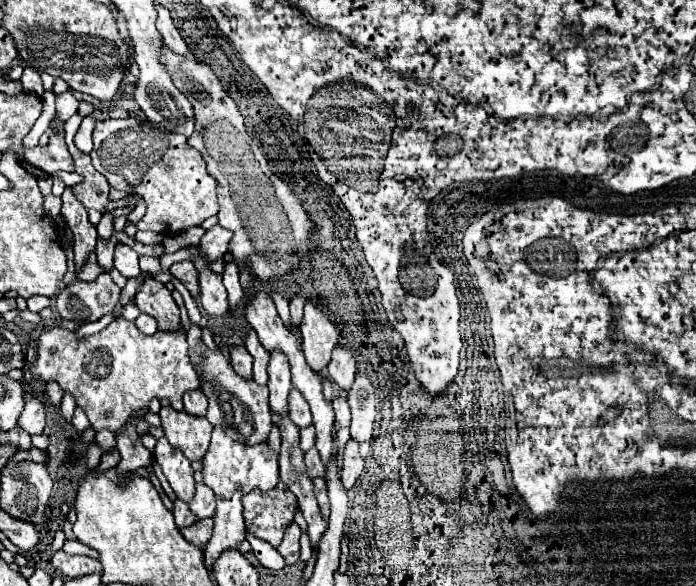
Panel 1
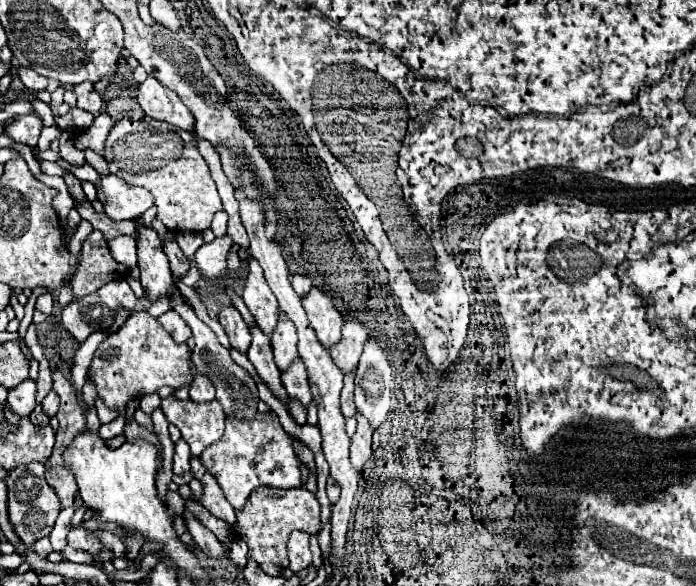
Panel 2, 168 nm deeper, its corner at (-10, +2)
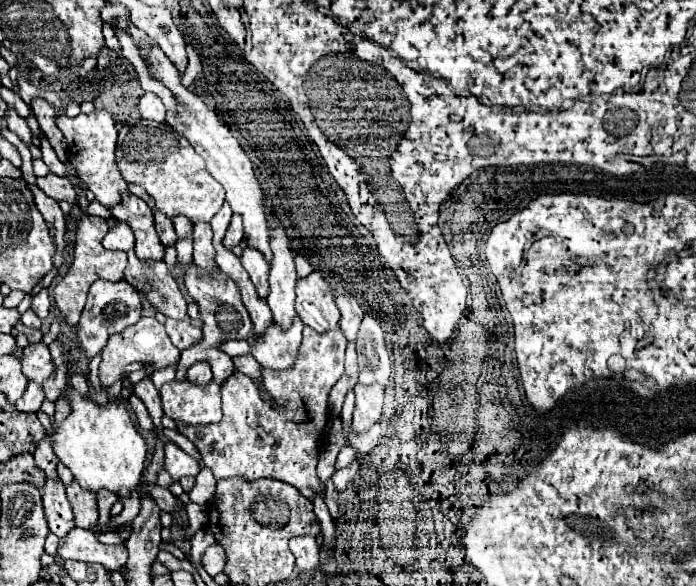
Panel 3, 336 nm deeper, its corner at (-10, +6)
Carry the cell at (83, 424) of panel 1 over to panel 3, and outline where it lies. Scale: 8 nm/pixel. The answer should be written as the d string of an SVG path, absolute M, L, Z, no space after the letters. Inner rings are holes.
M96 280L90 286L88 300L86 300L84 310L82 310L80 322L76 326L72 326L72 332L76 334L84 354L88 358L94 358L104 348L108 336L118 334L126 326L136 324L140 320L140 312L142 312L142 298L140 298L140 294L136 290L132 290L132 286L128 286L128 282L124 282L124 280L120 280L120 282Z

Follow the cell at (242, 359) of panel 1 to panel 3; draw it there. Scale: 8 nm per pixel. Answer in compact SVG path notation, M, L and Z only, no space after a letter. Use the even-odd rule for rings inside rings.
M190 264L184 276L186 288L190 292L190 296L196 300L196 304L200 306L200 318L204 320L204 328L202 328L202 340L198 342L200 346L220 346L224 340L248 340L252 334L252 322L250 316L246 312L246 308L242 306L240 294L236 284L222 272L216 274L206 274L204 270L200 270L198 266Z

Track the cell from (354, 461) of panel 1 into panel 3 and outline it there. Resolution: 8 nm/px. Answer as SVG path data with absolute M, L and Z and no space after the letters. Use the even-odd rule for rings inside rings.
M354 386L356 406L354 406L354 420L352 430L354 434L366 434L374 424L378 424L384 408L384 390L382 386Z

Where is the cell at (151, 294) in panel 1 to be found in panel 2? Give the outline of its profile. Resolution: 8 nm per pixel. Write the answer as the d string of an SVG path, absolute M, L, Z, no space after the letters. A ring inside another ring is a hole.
M136 222L136 244L138 244L138 268L140 282L146 290L146 298L156 302L160 296L170 294L174 302L184 302L180 292L174 288L174 276L170 272L168 256L162 250L162 240L152 226Z

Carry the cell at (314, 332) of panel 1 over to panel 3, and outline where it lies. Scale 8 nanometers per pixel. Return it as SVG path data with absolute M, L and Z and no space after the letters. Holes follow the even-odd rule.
M318 272L296 282L296 312L316 332L328 332L338 326L340 312L334 304L334 292Z

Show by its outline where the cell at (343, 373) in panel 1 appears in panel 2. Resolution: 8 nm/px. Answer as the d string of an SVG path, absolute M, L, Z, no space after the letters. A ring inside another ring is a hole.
M346 320L344 328L342 328L342 338L340 342L330 350L334 364L342 370L342 372L350 372L356 370L358 360L360 360L360 350L366 342L366 328L358 322L358 320Z

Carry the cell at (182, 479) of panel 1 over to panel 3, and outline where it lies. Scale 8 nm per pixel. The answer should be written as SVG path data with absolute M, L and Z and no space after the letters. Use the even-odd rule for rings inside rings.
M166 442L164 452L166 452L166 464L164 464L164 468L170 472L170 476L174 480L180 480L182 476L196 476L200 472L198 462L192 456L188 456L174 442Z

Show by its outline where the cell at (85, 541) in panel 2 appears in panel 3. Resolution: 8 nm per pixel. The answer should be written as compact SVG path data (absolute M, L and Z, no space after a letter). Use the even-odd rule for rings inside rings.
M72 482L70 486L66 486L66 494L68 494L68 500L70 500L72 510L74 510L76 526L82 526L82 528L94 526L94 524L98 522L96 492L82 490L82 488L78 486L78 482Z

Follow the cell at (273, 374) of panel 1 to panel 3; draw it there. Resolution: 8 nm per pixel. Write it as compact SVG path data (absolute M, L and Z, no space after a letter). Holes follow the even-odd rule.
M276 218L268 220L272 234L272 252L274 260L270 266L270 294L266 298L274 322L280 328L288 328L296 318L294 310L294 286L296 286L296 268L294 256L288 246L288 236Z

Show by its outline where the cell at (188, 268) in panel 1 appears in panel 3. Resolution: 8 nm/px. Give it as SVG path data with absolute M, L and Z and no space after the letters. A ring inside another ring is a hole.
M156 212L154 214L154 220L156 220L156 230L158 230L158 236L162 240L164 246L174 246L178 236L174 232L174 226L172 226L172 220L168 220L162 212Z

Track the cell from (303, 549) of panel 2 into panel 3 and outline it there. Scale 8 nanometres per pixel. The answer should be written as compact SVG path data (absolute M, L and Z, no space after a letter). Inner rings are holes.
M294 536L290 540L290 550L296 558L296 568L298 570L314 570L318 566L318 544L316 538L312 536Z

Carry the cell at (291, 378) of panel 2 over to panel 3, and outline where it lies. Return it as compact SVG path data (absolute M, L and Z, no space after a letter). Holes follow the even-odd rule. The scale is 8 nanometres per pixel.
M300 318L294 320L294 324L288 330L282 330L280 326L272 324L264 336L254 340L252 344L252 356L272 370L288 370L292 362L296 360L298 346L302 342L302 330L304 324Z

